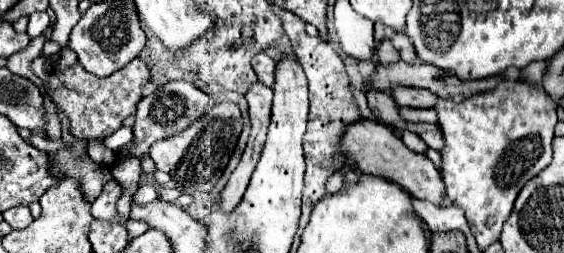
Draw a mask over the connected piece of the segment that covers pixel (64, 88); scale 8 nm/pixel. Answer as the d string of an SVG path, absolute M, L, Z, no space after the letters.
M138 58L126 64L124 70L118 70L108 78L96 78L88 74L84 68L80 68L80 64L76 64L68 70L52 72L50 88L56 104L68 114L70 130L76 138L104 140L106 136L114 134L122 126L122 120L126 116L136 112L136 104L142 98L142 86L148 82L148 78L150 78L150 70Z

